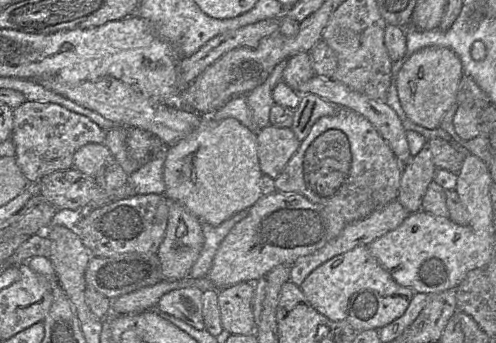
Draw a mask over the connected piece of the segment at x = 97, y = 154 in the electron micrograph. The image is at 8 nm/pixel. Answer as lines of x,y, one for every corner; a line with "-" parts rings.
88,143
74,153
72,168
95,178
113,161
115,161
113,155
103,143

